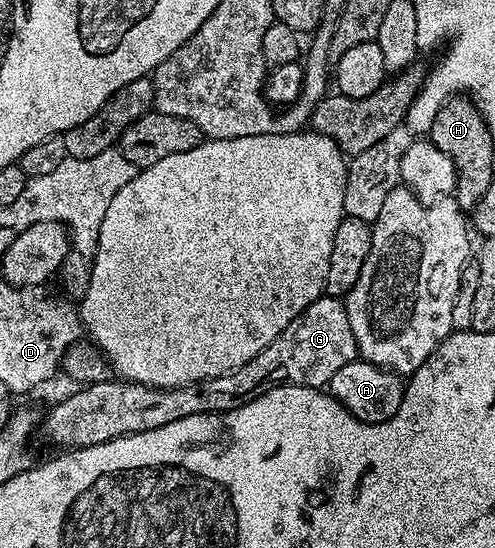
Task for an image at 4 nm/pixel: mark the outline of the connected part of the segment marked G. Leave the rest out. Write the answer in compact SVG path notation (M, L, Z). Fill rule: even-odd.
M322 296L297 318L290 320L284 331L273 342L266 344L266 348L262 348L254 360L246 360L242 368L234 368L222 376L175 386L169 390L123 380L85 385L77 389L77 394L62 399L42 418L42 430L44 426L53 444L60 446L56 448L106 444L134 432L162 428L162 424L171 424L173 420L182 420L186 416L224 414L275 386L327 387L334 372L357 361L357 358L354 328L350 326L350 316L344 302L339 298Z

